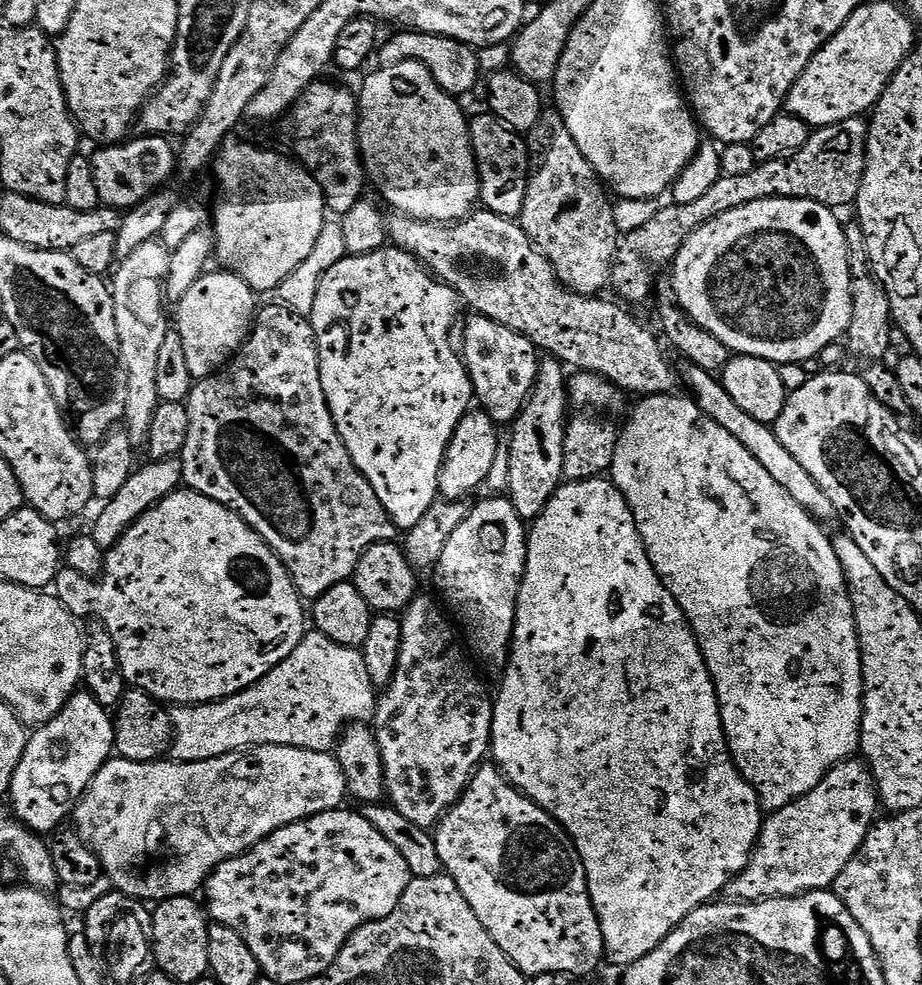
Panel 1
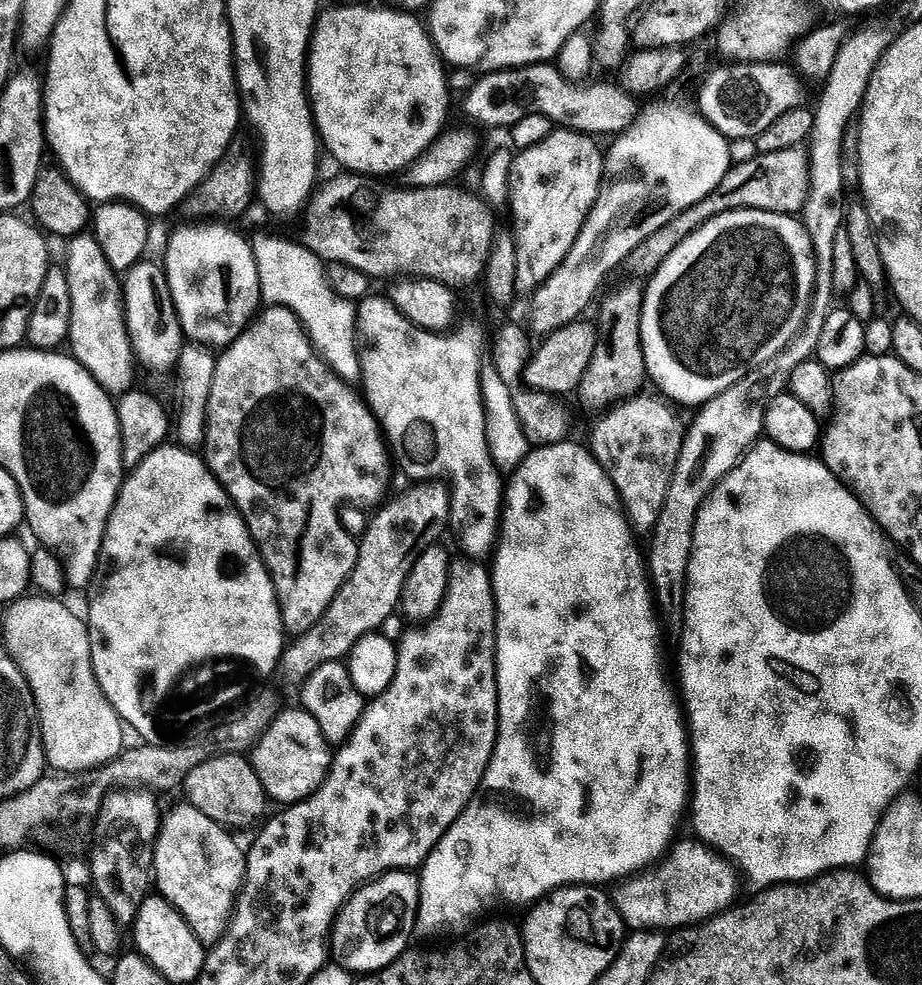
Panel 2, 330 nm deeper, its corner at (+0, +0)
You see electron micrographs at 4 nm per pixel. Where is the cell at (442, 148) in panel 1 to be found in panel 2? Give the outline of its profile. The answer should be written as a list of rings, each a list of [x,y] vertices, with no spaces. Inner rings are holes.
[[[352,4],[349,8],[332,8],[328,13],[317,19],[316,27],[312,34],[312,43],[308,54],[308,67],[306,69],[306,83],[308,95],[312,106],[312,115],[316,121],[316,131],[323,147],[332,151],[332,156],[341,164],[341,169],[352,174],[359,174],[367,178],[372,176],[388,176],[391,172],[403,173],[418,157],[427,152],[436,140],[441,139],[448,120],[448,80],[444,77],[446,71],[431,35],[423,23],[415,20],[415,15],[404,10],[391,12],[388,8],[363,8],[360,4]]]

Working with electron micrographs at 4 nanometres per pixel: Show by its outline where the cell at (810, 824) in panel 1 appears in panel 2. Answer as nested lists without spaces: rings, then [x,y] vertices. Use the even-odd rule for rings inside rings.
[[[691,839],[673,843],[667,855],[655,866],[635,873],[611,889],[610,899],[632,932],[688,928],[703,920],[712,922],[737,903],[737,869],[707,844]]]

